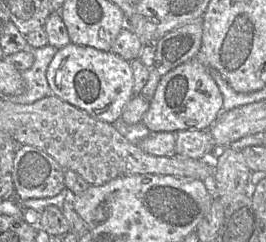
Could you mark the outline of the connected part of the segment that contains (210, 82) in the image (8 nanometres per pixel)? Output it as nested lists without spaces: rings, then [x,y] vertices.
[[[198,57],[164,75],[141,122],[151,132],[208,130],[223,112],[223,95],[212,70]]]

